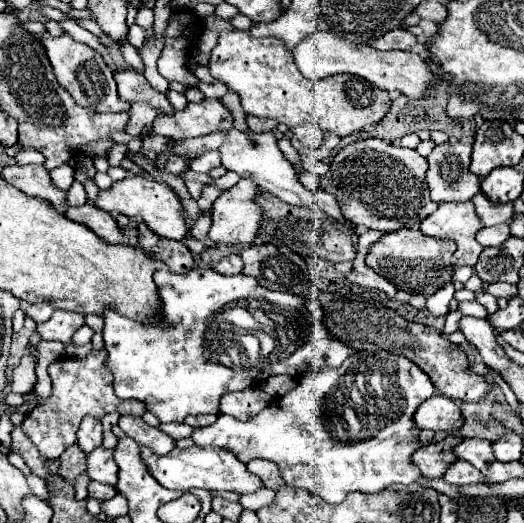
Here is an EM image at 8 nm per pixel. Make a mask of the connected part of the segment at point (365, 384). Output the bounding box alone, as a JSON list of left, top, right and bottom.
[192,352,436,504]

